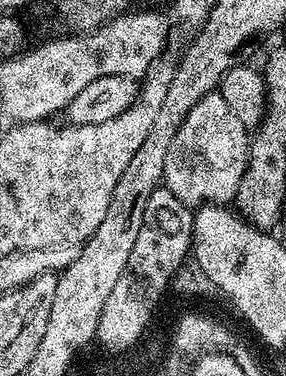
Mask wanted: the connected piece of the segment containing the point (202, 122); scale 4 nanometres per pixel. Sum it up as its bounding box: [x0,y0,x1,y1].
[163,91,250,206]

